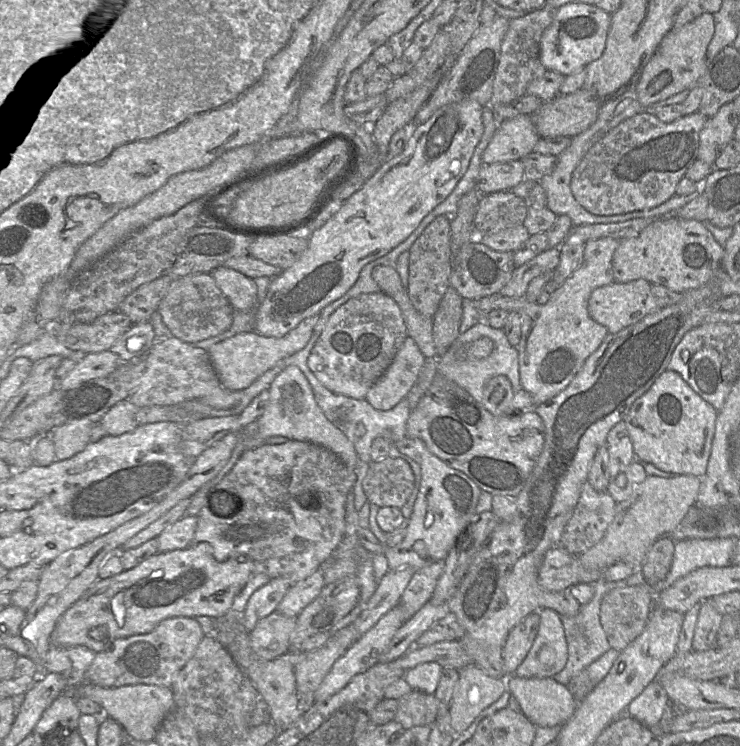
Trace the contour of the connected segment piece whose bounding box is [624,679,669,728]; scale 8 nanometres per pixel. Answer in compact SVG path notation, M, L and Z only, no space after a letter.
M654 679L629 704L624 716L631 717L647 728L658 726L660 719L669 706L665 689Z

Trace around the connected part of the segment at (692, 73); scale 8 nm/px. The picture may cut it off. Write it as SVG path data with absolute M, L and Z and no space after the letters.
M704 13L680 28L672 28L663 37L656 52L645 66L635 88L637 100L643 108L649 108L700 84L707 69L706 51L714 30L713 15Z

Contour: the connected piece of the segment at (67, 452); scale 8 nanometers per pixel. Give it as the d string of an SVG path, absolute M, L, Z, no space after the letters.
M71 420L44 434L54 443L57 461L73 457L90 443L92 425L84 420Z

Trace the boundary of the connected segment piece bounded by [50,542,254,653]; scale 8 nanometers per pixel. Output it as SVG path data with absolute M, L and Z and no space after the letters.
M207 542L192 544L183 549L157 552L135 567L123 570L106 579L97 580L58 619L50 636L57 647L85 646L95 653L107 650L113 640L151 632L161 621L173 617L207 616L218 620L226 616L235 596L254 573L253 561L244 555L217 561Z

